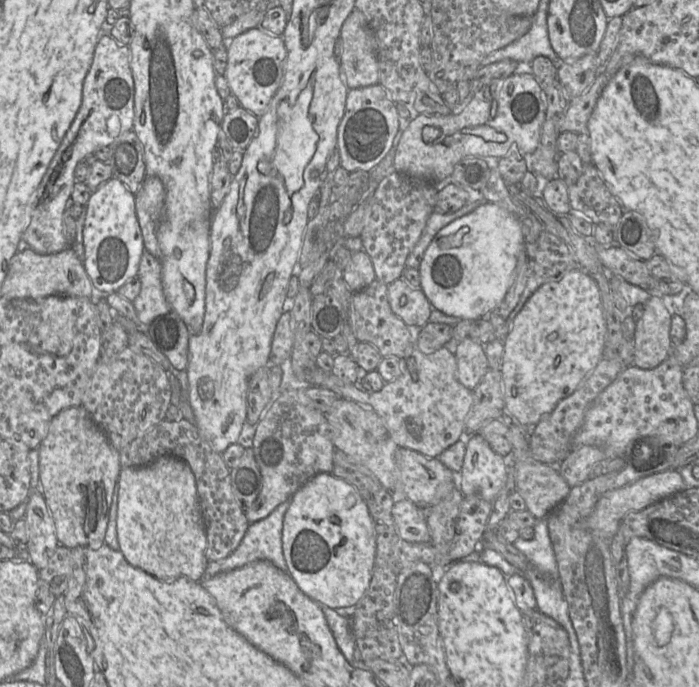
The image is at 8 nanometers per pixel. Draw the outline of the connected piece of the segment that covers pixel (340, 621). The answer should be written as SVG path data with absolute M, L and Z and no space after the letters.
M322 606L329 629L346 660L355 667L364 667L355 645L350 618L339 615L334 609Z

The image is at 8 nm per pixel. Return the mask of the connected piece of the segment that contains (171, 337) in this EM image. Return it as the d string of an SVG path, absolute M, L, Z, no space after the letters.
M170 311L148 325L146 334L177 370L186 370L190 333L180 316Z

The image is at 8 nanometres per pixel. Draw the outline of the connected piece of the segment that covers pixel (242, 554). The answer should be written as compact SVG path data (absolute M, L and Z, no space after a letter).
M287 500L266 518L250 523L239 546L228 557L208 562L202 579L212 578L257 560L268 560L287 572L282 549L282 530L284 515L289 506L290 500Z

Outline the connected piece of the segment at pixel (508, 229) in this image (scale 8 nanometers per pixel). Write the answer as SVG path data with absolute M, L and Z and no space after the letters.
M485 201L439 230L418 268L421 289L432 307L462 319L487 317L505 298L525 239L519 220L507 209Z

